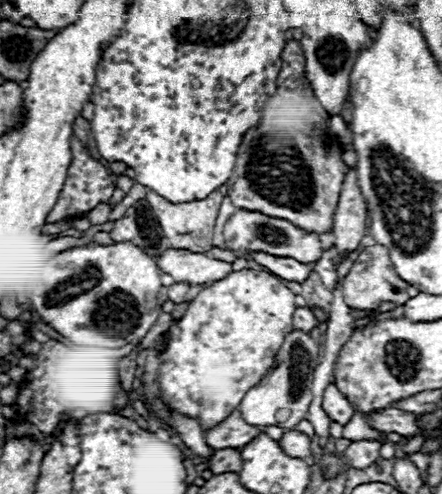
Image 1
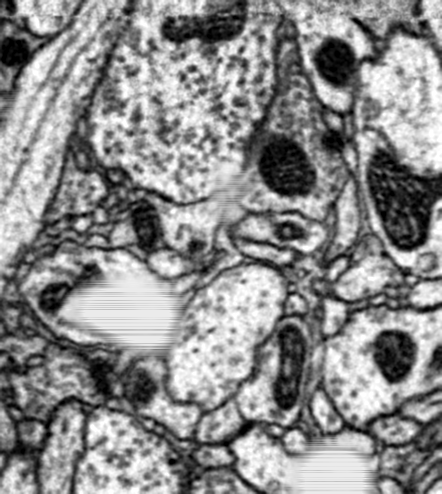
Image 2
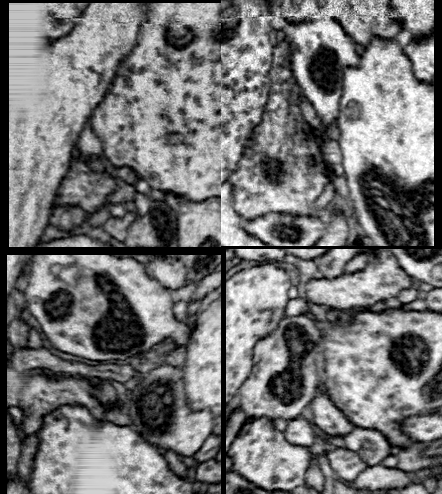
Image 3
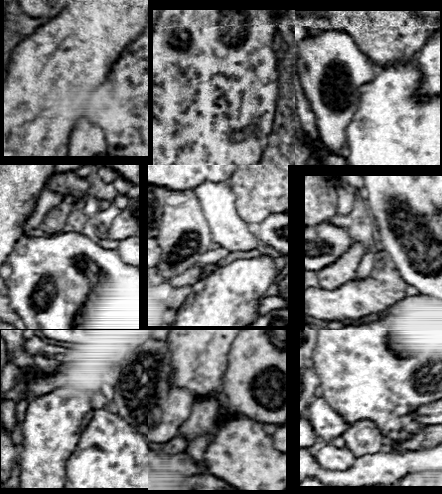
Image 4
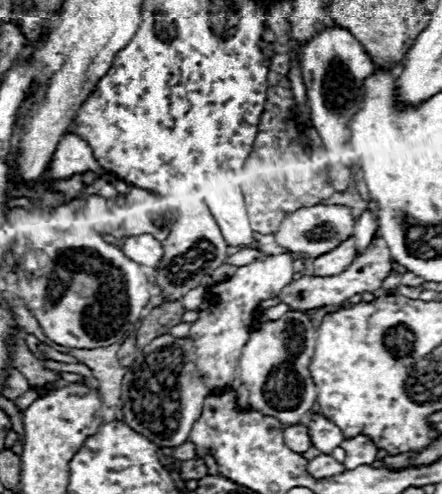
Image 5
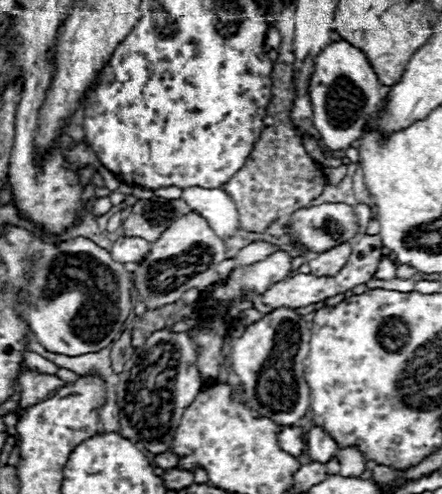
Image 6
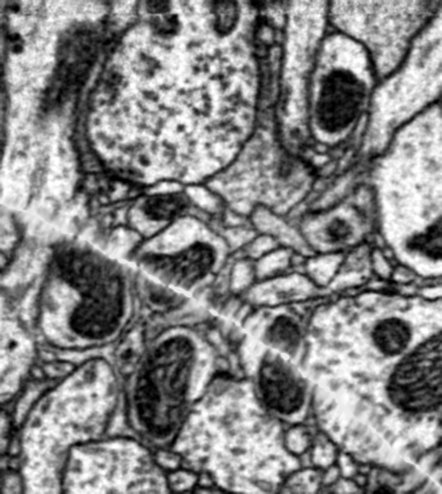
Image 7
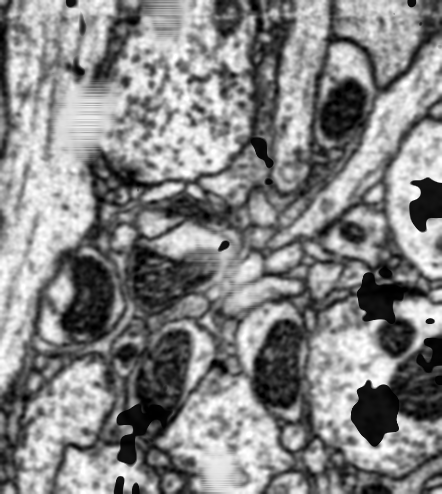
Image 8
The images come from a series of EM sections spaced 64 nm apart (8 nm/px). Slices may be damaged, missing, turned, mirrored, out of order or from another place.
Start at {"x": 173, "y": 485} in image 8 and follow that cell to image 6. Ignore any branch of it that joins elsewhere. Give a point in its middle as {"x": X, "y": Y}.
{"x": 176, "y": 479}

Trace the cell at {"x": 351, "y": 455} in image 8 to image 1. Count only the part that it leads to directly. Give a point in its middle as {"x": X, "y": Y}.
{"x": 387, "y": 362}

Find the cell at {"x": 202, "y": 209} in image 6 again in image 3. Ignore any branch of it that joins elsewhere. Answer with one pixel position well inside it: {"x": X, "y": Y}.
{"x": 227, "y": 227}

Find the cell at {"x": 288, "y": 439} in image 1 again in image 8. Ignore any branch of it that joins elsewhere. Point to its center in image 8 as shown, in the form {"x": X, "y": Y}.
{"x": 294, "y": 438}

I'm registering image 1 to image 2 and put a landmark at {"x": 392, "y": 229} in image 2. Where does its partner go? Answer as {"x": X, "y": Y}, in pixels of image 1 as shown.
{"x": 396, "y": 238}

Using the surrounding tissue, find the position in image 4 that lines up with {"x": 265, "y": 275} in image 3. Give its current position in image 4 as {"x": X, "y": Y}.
{"x": 250, "y": 269}

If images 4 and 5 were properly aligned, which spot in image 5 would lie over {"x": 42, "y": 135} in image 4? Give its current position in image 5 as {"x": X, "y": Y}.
{"x": 32, "y": 148}

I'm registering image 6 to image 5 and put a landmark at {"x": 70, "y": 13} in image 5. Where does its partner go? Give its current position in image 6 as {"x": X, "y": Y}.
{"x": 73, "y": 8}

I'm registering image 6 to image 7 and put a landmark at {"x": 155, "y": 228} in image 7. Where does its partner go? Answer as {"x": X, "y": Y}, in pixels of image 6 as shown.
{"x": 156, "y": 231}

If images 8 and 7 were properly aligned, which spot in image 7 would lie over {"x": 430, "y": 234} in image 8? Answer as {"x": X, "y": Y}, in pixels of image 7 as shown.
{"x": 426, "y": 232}

